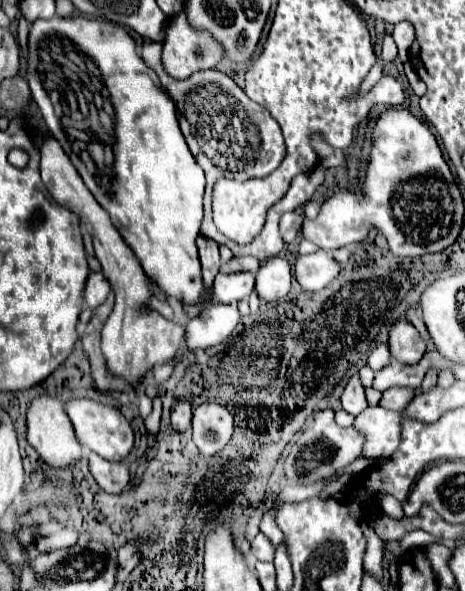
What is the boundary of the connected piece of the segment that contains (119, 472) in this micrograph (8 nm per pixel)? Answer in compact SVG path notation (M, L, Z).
M94 452L88 454L88 460L90 460L92 476L96 478L98 486L108 494L120 494L130 482L128 466L124 466L122 462L108 462Z

